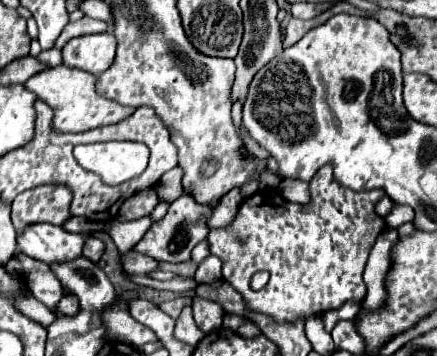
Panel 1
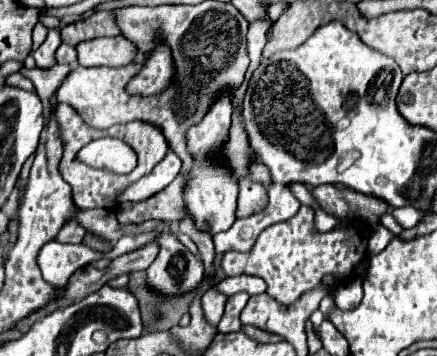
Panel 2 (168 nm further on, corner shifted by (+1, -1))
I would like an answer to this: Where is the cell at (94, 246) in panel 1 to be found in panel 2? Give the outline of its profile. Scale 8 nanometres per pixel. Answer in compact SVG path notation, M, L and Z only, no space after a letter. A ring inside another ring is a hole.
M68 220L68 224L64 224L64 228L60 228L60 232L56 234L56 242L64 244L82 244L86 230L76 224L76 220Z

